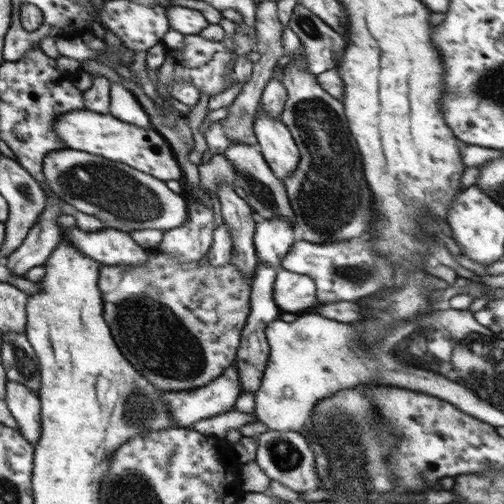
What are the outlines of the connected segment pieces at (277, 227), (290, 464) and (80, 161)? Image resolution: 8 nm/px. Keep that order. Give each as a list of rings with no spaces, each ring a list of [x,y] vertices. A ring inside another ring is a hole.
[[[271,218],[256,223],[253,243],[257,258],[268,266],[281,270],[282,261],[296,240],[298,231],[290,220]]]
[[[264,432],[257,437],[256,464],[269,476],[270,480],[280,481],[286,487],[304,493],[320,489],[321,480],[315,471],[315,456],[307,440],[300,432]]]
[[[65,148],[49,153],[44,161],[43,171],[45,179],[58,197],[72,204],[76,210],[96,216],[105,228],[118,229],[127,233],[148,228],[167,231],[181,227],[189,219],[187,197],[170,190],[164,181],[122,162],[106,160],[102,156]]]

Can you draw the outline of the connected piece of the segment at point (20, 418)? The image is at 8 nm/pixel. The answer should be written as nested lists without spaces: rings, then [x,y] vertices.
[[[10,381],[5,401],[20,427],[19,432],[22,432],[30,444],[36,446],[42,433],[41,400],[38,400],[38,394],[34,394],[29,386]]]

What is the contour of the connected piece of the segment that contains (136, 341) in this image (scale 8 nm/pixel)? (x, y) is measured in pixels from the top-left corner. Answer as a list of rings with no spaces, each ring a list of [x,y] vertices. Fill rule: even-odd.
[[[154,249],[147,251],[148,260],[140,266],[101,265],[98,288],[104,300],[104,318],[121,354],[132,367],[157,390],[190,391],[206,387],[224,374],[234,363],[241,346],[242,334],[252,310],[252,285],[228,263],[217,266],[181,262]]]

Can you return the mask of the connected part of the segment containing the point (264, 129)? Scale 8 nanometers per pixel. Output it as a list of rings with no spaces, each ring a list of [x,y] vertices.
[[[258,107],[254,130],[262,157],[279,178],[289,176],[300,162],[299,150],[289,128],[278,118]]]

